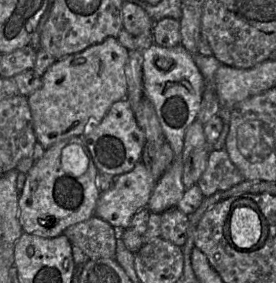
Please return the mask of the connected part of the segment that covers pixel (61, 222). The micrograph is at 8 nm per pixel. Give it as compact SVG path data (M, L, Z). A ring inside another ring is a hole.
M83 136L64 139L45 149L26 173L19 196L19 221L23 232L53 238L69 226L94 216L101 194L98 173Z

